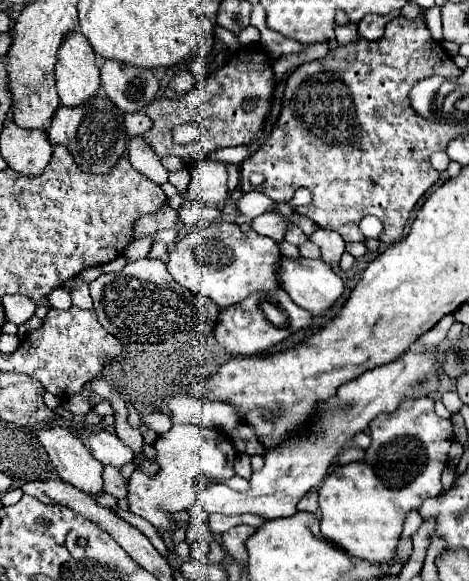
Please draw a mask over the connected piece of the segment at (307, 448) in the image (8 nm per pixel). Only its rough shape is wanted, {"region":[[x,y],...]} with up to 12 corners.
{"region":[[434,350],[406,352],[322,402],[310,434],[264,454],[250,488],[206,512],[294,516],[376,414],[438,390]]}

